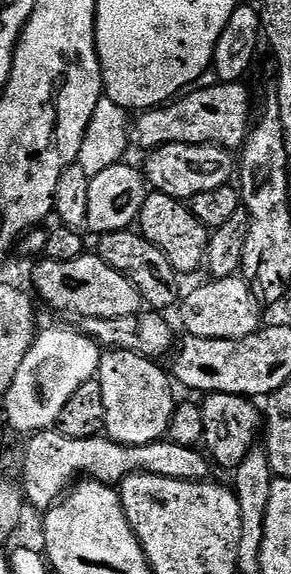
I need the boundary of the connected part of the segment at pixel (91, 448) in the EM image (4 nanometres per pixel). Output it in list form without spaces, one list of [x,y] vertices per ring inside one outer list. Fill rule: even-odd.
[[[52,427],[43,429],[26,438],[27,446],[23,449],[23,478],[21,484],[25,490],[28,502],[42,507],[51,507],[60,499],[67,496],[69,490],[80,479],[100,479],[105,483],[119,483],[130,473],[156,473],[166,477],[176,477],[182,481],[201,481],[212,476],[211,465],[213,461],[210,456],[202,453],[202,448],[194,445],[182,445],[170,439],[154,441],[148,445],[123,445],[121,442],[112,441],[106,435],[93,437],[71,437],[64,433],[62,428]]]

